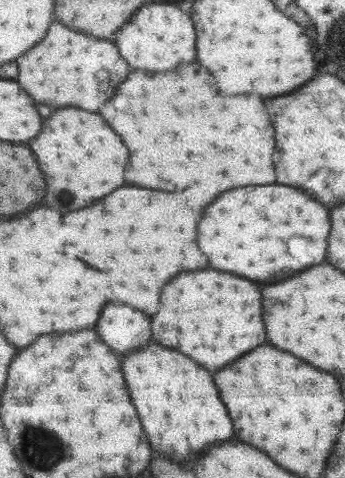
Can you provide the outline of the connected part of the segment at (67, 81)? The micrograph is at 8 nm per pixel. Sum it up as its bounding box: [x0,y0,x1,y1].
[18,24,128,112]

